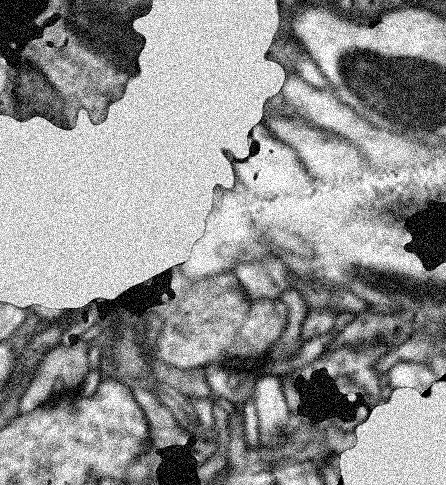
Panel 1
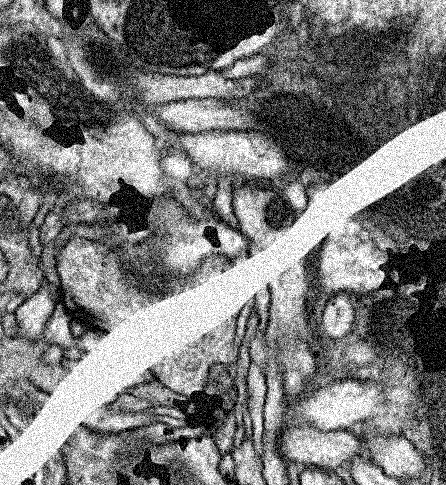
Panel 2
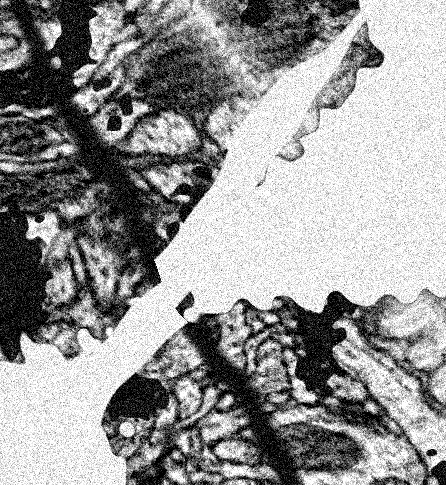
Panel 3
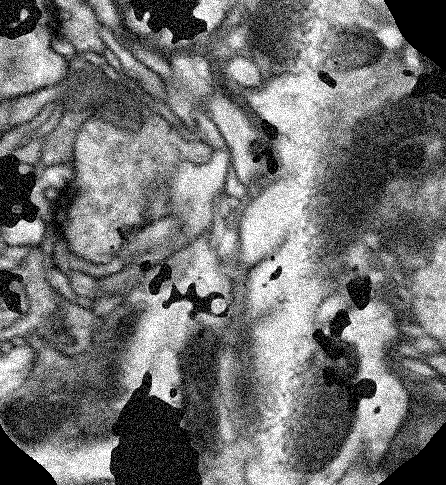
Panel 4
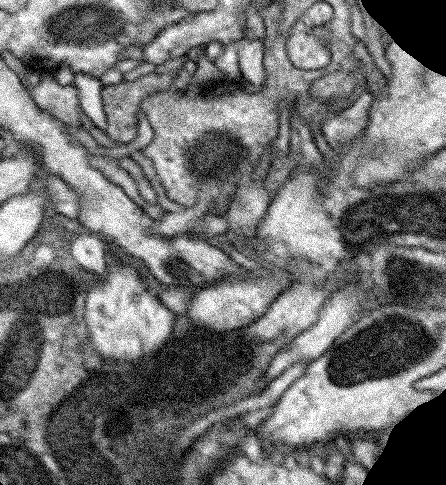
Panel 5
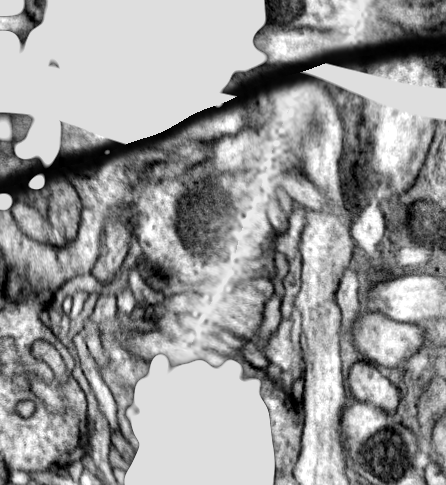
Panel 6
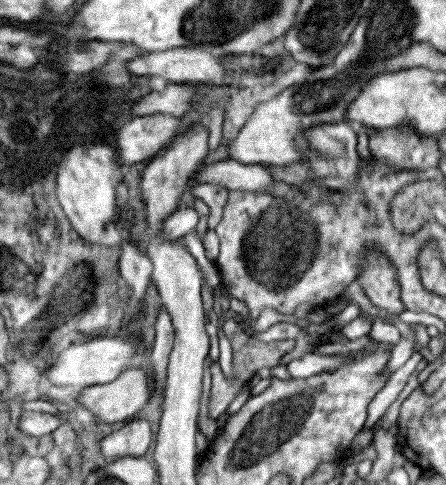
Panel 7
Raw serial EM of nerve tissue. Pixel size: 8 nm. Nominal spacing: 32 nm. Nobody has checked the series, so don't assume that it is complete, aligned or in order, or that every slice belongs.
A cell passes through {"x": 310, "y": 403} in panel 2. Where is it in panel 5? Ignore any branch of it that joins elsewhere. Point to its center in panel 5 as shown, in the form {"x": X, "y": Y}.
{"x": 10, "y": 227}

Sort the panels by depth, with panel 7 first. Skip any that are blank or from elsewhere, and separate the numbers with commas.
7, 6, 3, 5, 2, 4, 1

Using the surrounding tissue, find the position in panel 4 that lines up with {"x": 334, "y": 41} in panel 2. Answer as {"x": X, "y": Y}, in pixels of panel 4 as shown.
{"x": 412, "y": 254}

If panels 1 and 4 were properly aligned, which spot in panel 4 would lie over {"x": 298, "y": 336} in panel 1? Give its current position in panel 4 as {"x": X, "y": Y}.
{"x": 70, "y": 267}

